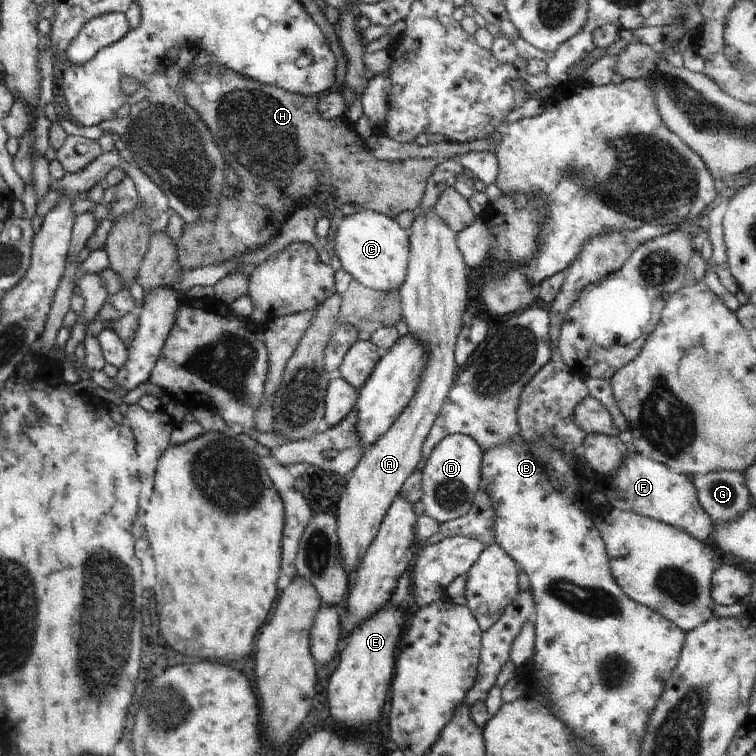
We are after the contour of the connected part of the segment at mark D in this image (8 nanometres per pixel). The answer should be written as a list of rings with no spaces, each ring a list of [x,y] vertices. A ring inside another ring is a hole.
[[[453,434],[442,438],[422,469],[422,506],[426,516],[440,523],[468,514],[474,495],[481,485],[482,458],[485,451],[468,435]]]

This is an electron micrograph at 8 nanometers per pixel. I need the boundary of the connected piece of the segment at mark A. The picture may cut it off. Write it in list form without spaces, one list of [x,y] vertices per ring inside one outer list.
[[[433,208],[415,212],[409,232],[410,260],[406,273],[406,280],[399,288],[401,298],[401,316],[408,326],[409,334],[414,334],[424,346],[428,354],[426,370],[422,370],[422,378],[418,384],[416,394],[410,400],[410,404],[398,416],[398,420],[382,435],[370,448],[364,451],[360,462],[346,477],[343,493],[338,501],[337,535],[340,546],[340,558],[346,572],[346,578],[351,579],[352,574],[358,570],[358,564],[362,562],[362,556],[366,554],[368,546],[374,542],[386,511],[390,508],[394,498],[399,494],[400,488],[406,478],[416,471],[416,466],[422,458],[422,445],[428,436],[444,400],[450,392],[455,374],[458,372],[455,362],[455,348],[462,326],[462,316],[471,307],[470,276],[472,269],[464,262],[460,248],[456,242],[456,233],[450,230],[445,222],[434,214]]]

